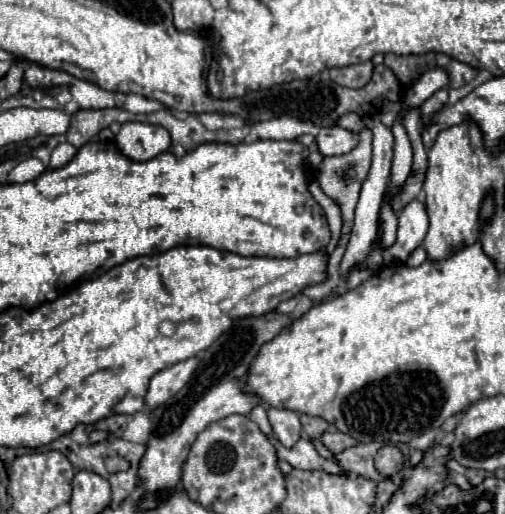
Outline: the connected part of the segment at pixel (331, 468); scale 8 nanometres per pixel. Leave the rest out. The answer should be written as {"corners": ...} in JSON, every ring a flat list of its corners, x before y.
{"corners":[[268,437,270,443,276,447,276,453,278,453,278,459,284,459,288,461,292,467,298,467,298,469,322,469,330,475,348,475,348,471,344,471,336,461,330,461,330,459,324,459,316,453,316,449,312,447,310,439,300,439,294,447,284,447,276,437]]}

